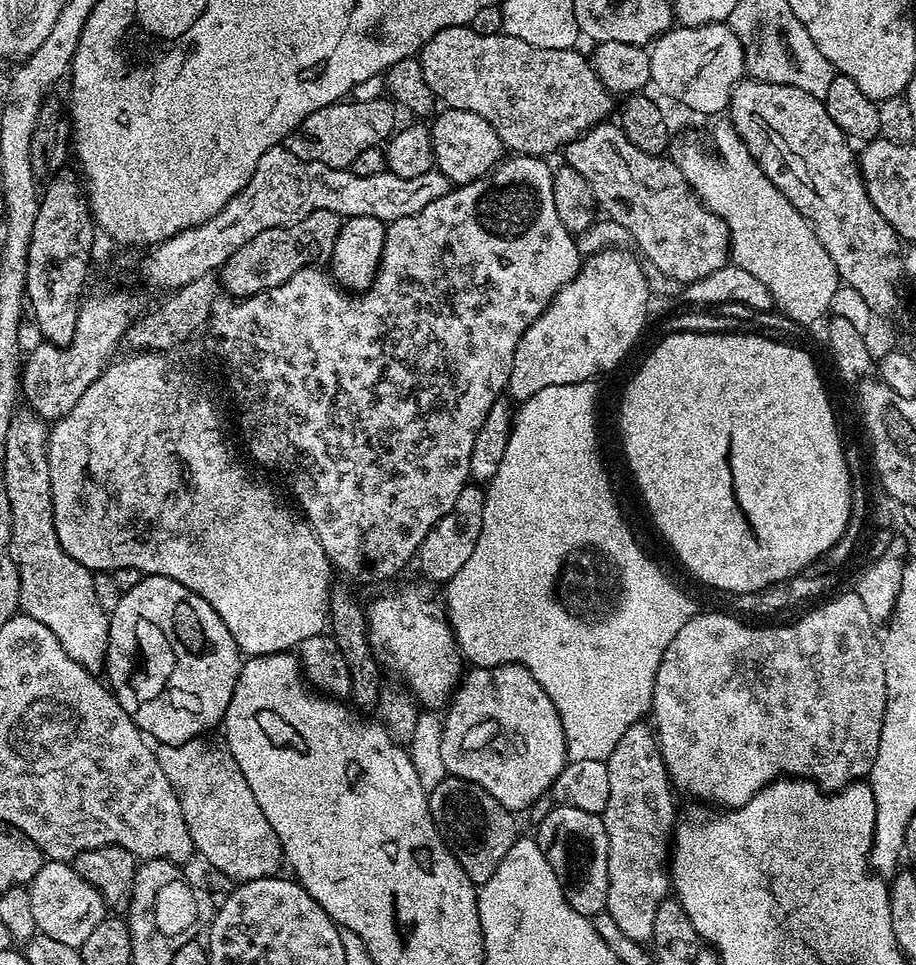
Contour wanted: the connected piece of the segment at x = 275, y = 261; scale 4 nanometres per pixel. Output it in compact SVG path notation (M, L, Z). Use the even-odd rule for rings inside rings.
M314 210L314 214L306 214L302 222L262 230L262 234L250 238L246 246L234 250L234 254L230 254L230 258L226 258L224 265L218 269L223 291L227 295L229 292L229 297L232 298L253 296L262 290L282 286L282 282L294 278L298 270L331 261L334 242L338 239L341 223L341 216L330 210Z

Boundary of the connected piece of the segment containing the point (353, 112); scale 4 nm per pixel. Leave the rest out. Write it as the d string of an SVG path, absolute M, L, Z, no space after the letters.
M381 98L372 102L358 102L351 99L349 102L339 104L327 104L325 108L314 110L295 130L288 135L286 146L290 154L294 154L300 160L306 162L322 162L331 168L351 169L354 158L362 154L362 150L379 148L391 137L398 128L398 108L391 99Z

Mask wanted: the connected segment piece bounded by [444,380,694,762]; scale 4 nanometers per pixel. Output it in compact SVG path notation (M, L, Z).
M590 380L581 384L546 386L546 390L538 390L538 394L519 405L520 412L518 408L506 454L502 454L502 462L486 488L482 532L474 554L444 588L444 604L448 607L446 619L456 636L461 657L477 668L499 668L502 664L518 664L527 668L529 674L544 687L546 694L550 694L562 718L568 759L574 762L607 761L614 746L618 746L622 734L626 734L630 726L641 723L649 715L654 682L662 658L670 642L674 642L678 630L682 630L684 623L694 615L691 598L664 577L663 570L632 541L632 536L628 533L628 524L620 513L620 504L616 501L615 494L612 493L608 472L604 469L603 462L596 457L596 386Z

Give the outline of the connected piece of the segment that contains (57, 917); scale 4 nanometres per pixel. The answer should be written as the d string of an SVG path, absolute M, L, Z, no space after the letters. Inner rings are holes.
M48 860L38 870L28 888L30 910L34 914L36 931L49 936L71 948L80 948L90 933L106 918L106 905L102 894L77 874L71 863L63 860Z

